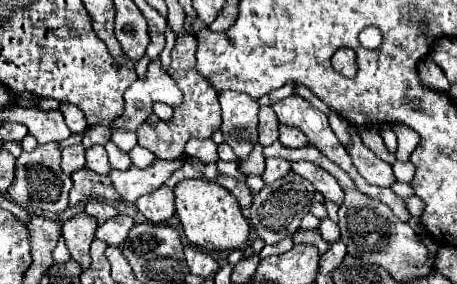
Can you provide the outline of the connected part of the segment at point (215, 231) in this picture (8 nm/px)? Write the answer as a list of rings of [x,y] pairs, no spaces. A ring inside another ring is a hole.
[[[182,180],[176,190],[176,216],[190,244],[202,250],[238,250],[248,242],[250,226],[236,198],[214,180]]]

